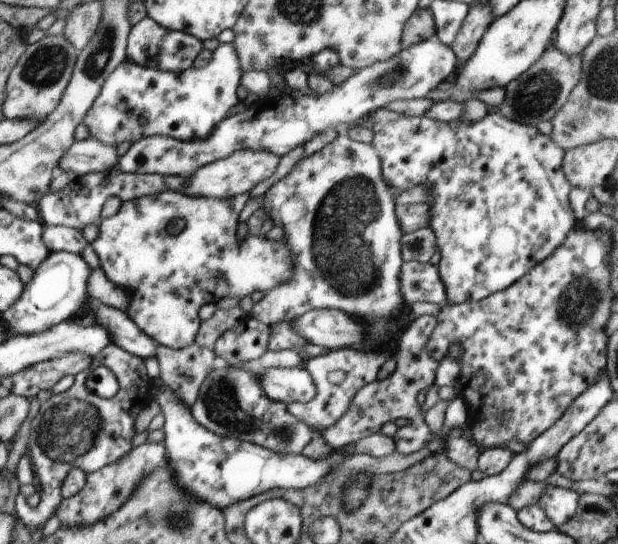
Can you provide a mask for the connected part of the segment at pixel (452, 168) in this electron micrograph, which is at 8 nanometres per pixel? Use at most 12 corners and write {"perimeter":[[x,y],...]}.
{"perimeter":[[491,110],[376,122],[431,188],[446,304],[509,288],[577,219],[564,150]]}

